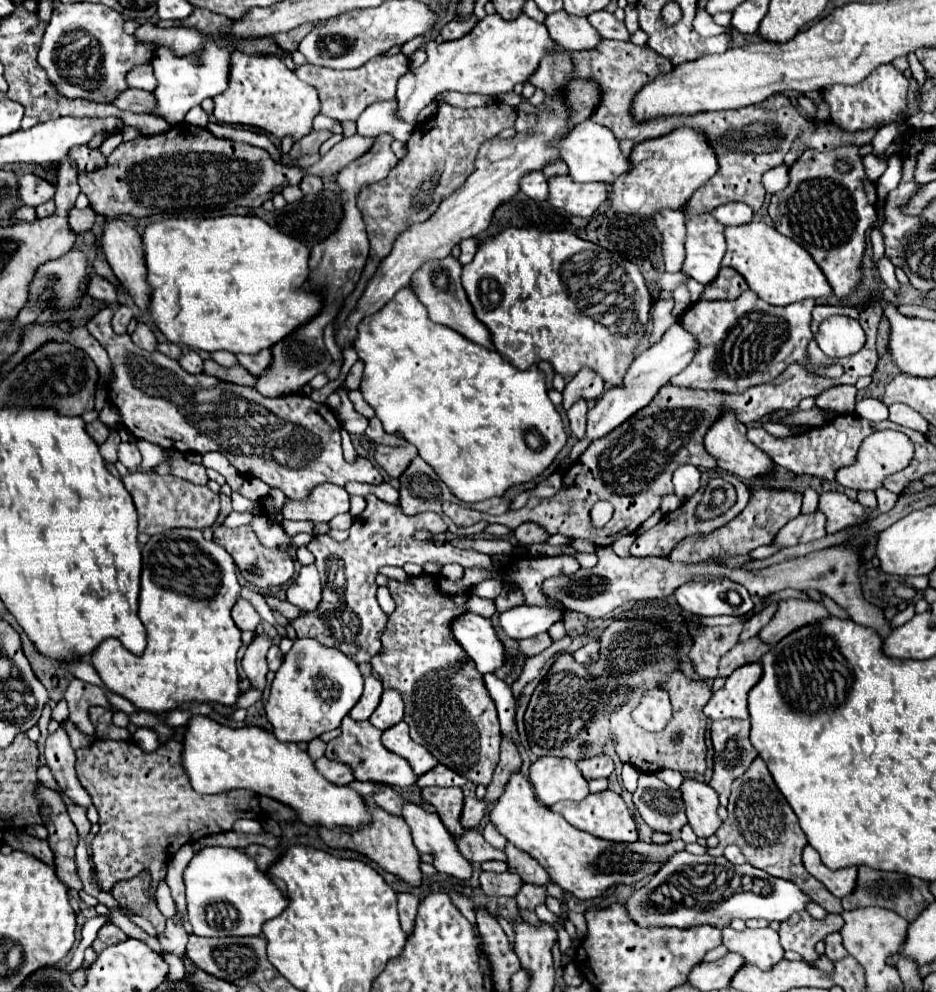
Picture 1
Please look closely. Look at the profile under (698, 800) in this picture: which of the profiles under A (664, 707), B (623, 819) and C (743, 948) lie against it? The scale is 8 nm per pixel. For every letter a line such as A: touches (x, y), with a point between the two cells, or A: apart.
A: apart
B: apart
C: apart

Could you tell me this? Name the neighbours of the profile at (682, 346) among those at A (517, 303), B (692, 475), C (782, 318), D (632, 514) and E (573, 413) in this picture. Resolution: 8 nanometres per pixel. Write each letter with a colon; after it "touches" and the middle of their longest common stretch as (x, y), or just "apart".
A: touches (624, 375)
B: apart
C: touches (694, 352)
D: touches (636, 412)
E: touches (586, 417)

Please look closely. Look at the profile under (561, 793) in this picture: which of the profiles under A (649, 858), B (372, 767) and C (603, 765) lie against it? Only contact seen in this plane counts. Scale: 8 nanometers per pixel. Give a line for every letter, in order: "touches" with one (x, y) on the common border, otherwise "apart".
A: touches (531, 786)
B: apart
C: touches (580, 772)

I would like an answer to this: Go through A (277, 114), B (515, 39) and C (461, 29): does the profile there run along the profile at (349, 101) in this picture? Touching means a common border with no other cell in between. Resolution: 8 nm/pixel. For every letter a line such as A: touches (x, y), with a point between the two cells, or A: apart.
A: touches (310, 85)
B: touches (397, 82)
C: apart

